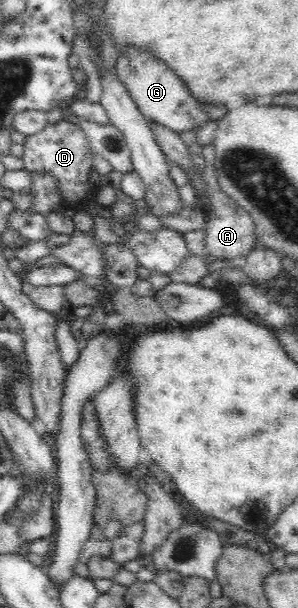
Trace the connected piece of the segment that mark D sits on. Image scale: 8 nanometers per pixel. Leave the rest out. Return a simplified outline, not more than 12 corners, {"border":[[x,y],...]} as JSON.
{"border":[[73,121],[27,136],[24,168],[57,182],[60,205],[95,201],[91,144]]}

